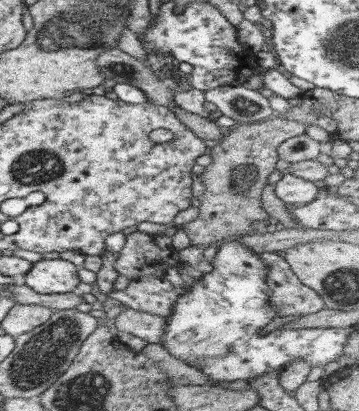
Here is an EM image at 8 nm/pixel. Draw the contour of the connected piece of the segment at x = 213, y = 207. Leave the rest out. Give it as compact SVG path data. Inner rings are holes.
M275 115L259 122L238 125L217 146L209 148L211 164L205 166L199 175L205 185L205 192L196 200L199 217L182 227L192 246L218 243L229 236L255 234L253 222L257 221L270 229L276 226L262 209L261 192L268 183L267 178L275 171L281 143L305 131L306 127L302 123Z

